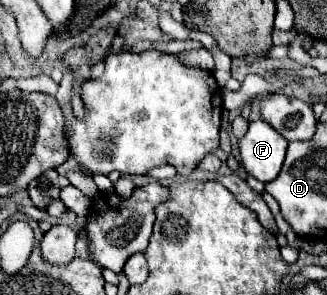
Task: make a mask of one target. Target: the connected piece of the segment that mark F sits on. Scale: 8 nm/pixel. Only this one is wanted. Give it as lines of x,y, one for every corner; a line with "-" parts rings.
264,120
248,124
248,132
238,140
242,166
260,182
270,182
280,174
288,142

